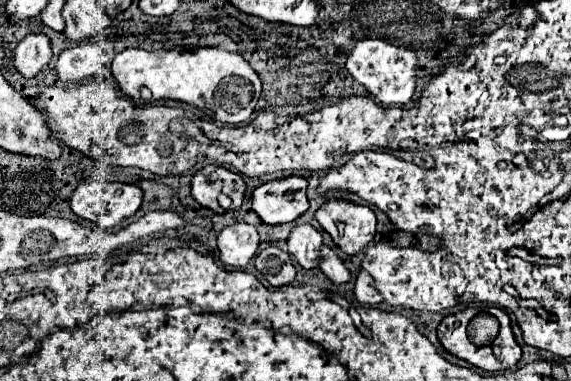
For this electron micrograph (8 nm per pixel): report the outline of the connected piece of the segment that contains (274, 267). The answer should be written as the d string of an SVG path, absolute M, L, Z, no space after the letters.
M268 245L266 249L262 249L256 259L254 259L256 271L272 285L272 287L282 287L282 285L290 285L296 277L294 271L294 263L292 257L282 251L276 245Z

